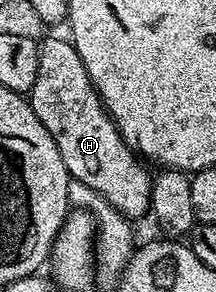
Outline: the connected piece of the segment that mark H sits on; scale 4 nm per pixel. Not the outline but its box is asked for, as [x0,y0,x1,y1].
[30,36,152,222]

